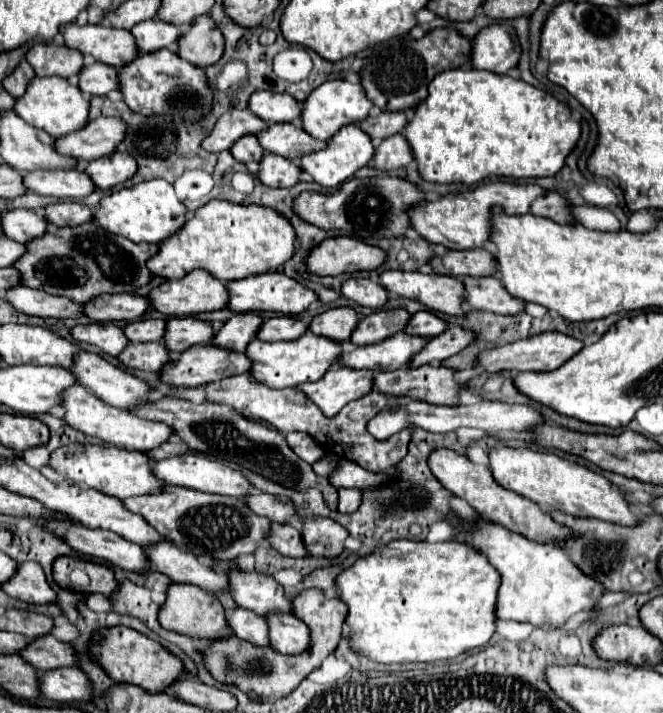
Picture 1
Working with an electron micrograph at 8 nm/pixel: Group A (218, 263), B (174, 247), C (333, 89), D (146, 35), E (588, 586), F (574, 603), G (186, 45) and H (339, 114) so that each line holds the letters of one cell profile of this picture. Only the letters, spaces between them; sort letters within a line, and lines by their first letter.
A B
C H
D
E F
G

